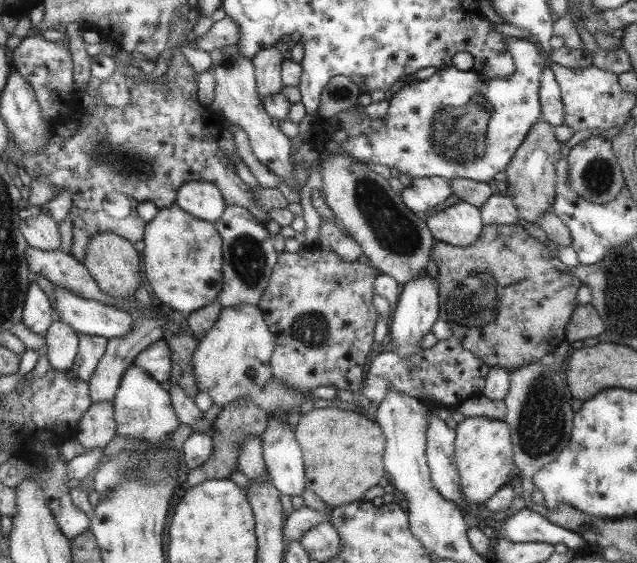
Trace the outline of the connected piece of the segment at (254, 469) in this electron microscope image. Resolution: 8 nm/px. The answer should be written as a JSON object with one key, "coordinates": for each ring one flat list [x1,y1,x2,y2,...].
{"coordinates":[[249,435,241,445,237,462,237,470,250,481,267,479,267,472,262,455,260,435]]}

